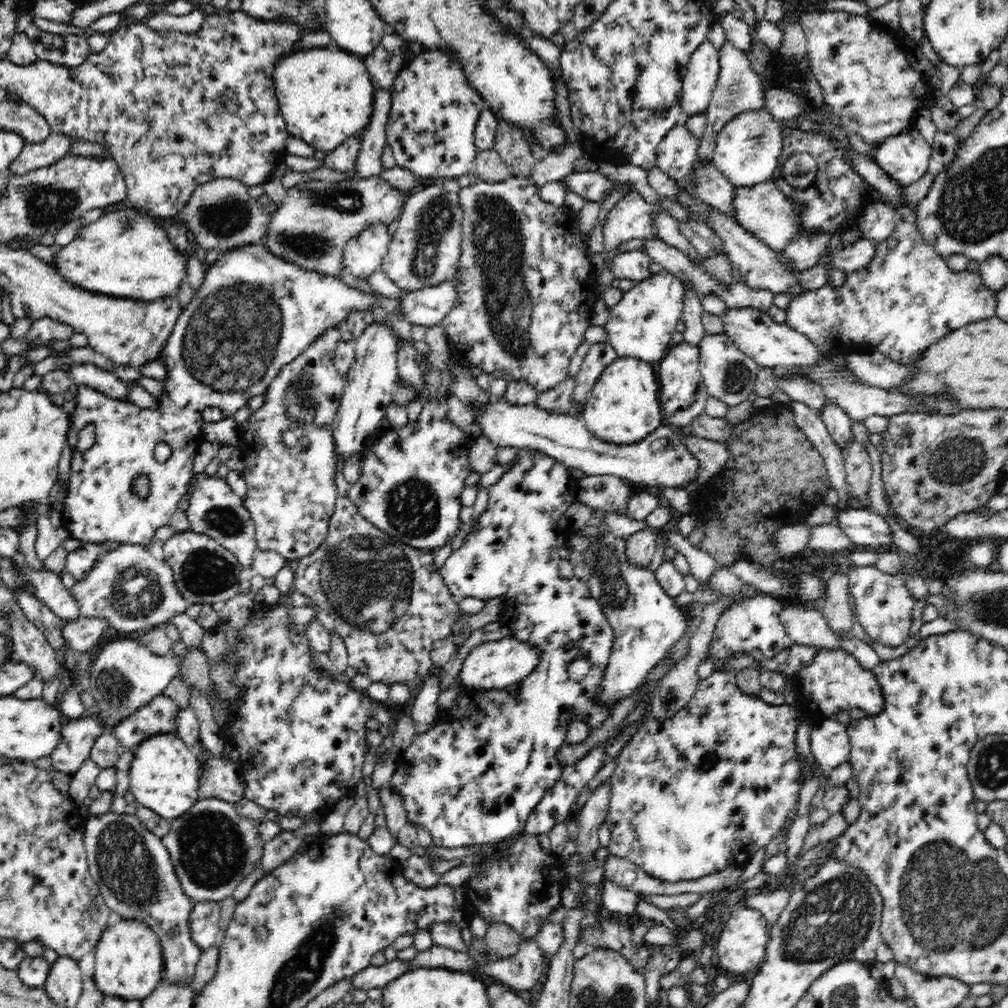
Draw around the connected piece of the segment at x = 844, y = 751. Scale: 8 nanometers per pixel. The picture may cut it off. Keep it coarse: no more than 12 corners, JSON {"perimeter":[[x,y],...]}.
{"perimeter":[[824,719],[812,724],[811,753],[826,771],[847,762],[846,726]]}

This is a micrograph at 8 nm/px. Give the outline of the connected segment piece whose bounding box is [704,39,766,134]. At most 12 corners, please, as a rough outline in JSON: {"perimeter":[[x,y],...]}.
{"perimeter":[[727,39],[704,113],[714,134],[764,109],[762,75]]}

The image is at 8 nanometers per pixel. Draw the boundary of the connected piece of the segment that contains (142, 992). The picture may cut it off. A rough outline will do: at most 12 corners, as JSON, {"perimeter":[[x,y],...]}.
{"perimeter":[[140,920],[107,926],[93,979],[141,1001],[164,978],[160,941]]}

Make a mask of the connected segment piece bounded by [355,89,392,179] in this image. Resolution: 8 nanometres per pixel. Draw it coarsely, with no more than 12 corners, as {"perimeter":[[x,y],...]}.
{"perimeter":[[389,89],[376,90],[373,116],[356,159],[356,179],[383,170]]}

